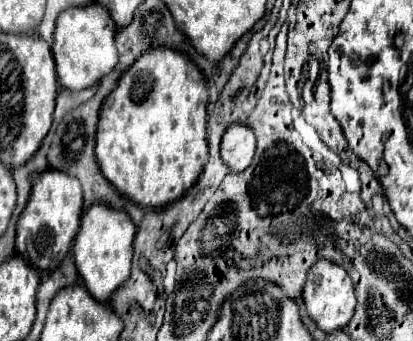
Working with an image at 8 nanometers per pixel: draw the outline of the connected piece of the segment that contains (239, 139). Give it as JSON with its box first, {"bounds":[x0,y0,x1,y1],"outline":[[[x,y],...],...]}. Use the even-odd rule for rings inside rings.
{"bounds":[221,124,255,172],"outline":[[[231,124],[221,140],[221,160],[231,172],[243,172],[249,168],[255,154],[255,136],[245,124]]]}

